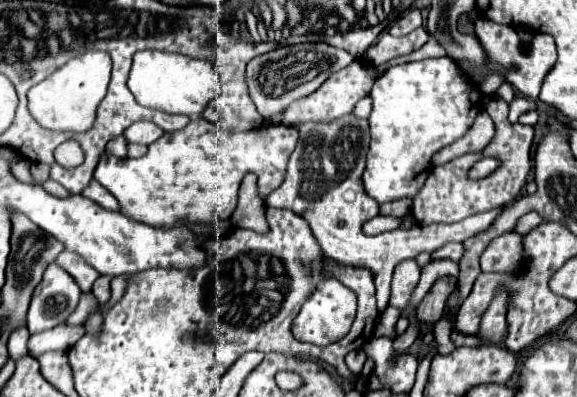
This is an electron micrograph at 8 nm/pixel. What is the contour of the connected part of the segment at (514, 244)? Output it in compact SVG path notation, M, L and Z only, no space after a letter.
M505 232L503 236L491 240L480 257L480 267L483 272L517 272L521 268L521 246L523 236L515 232Z

